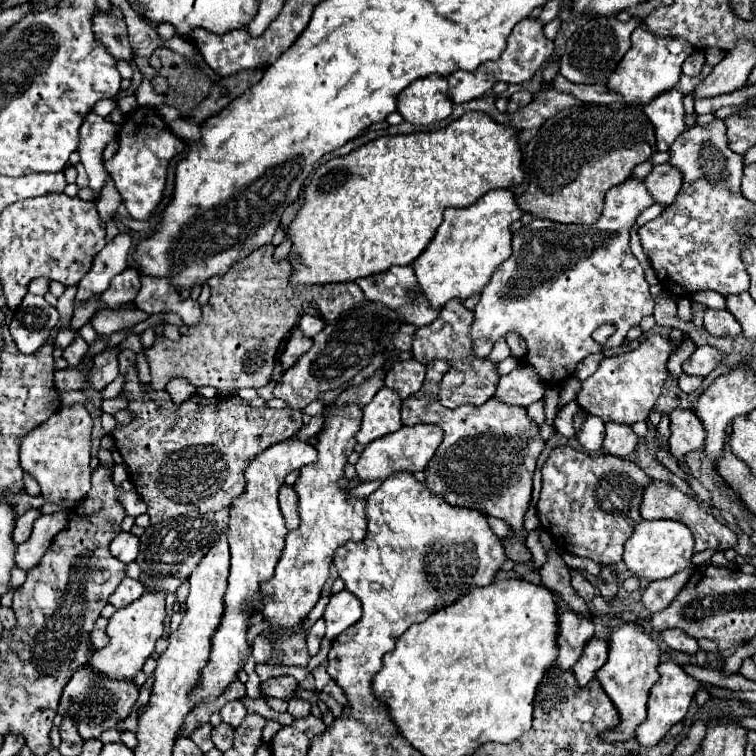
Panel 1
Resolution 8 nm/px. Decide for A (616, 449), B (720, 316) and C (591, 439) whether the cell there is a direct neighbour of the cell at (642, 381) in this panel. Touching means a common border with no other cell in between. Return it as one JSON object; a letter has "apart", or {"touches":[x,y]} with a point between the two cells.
{"A":{"touches":[618,423]},"B":"apart","C":{"touches":[597,416]}}

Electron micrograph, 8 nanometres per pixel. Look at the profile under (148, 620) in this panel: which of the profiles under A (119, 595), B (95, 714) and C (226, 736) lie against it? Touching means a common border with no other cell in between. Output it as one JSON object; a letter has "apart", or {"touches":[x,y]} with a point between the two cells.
{"A":{"touches":[130,603]},"B":{"touches":[107,676]},"C":"apart"}

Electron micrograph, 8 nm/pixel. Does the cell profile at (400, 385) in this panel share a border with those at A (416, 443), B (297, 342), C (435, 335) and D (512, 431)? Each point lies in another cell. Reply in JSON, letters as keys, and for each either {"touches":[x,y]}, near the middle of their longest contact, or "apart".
{"A":"apart","B":"apart","C":{"touches":[419,361]},"D":{"touches":[421,385]}}

